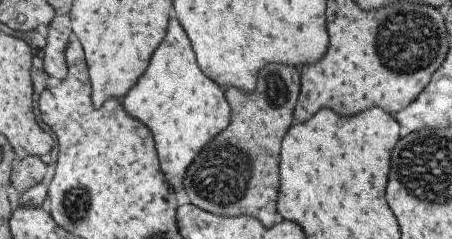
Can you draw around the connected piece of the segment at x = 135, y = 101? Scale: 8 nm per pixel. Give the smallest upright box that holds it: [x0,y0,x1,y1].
[122,17,230,193]

